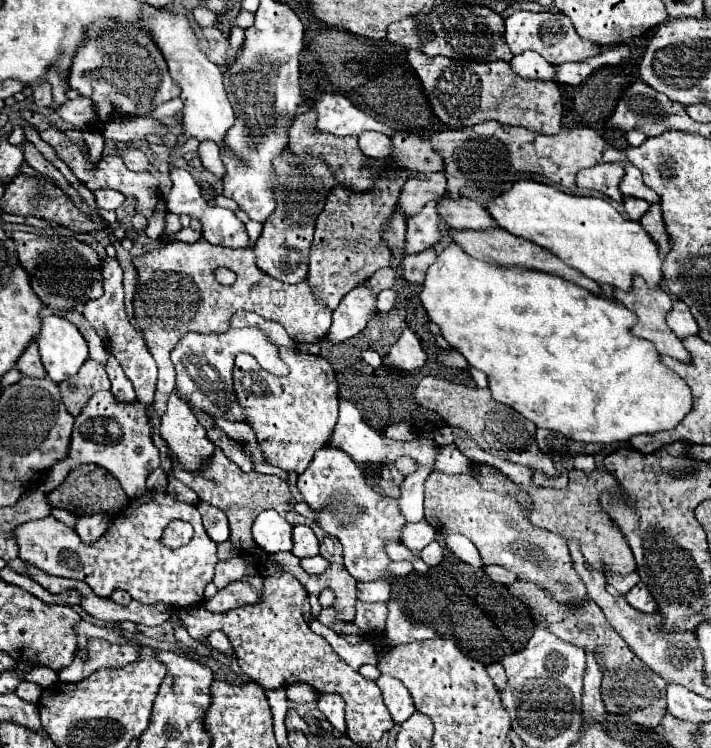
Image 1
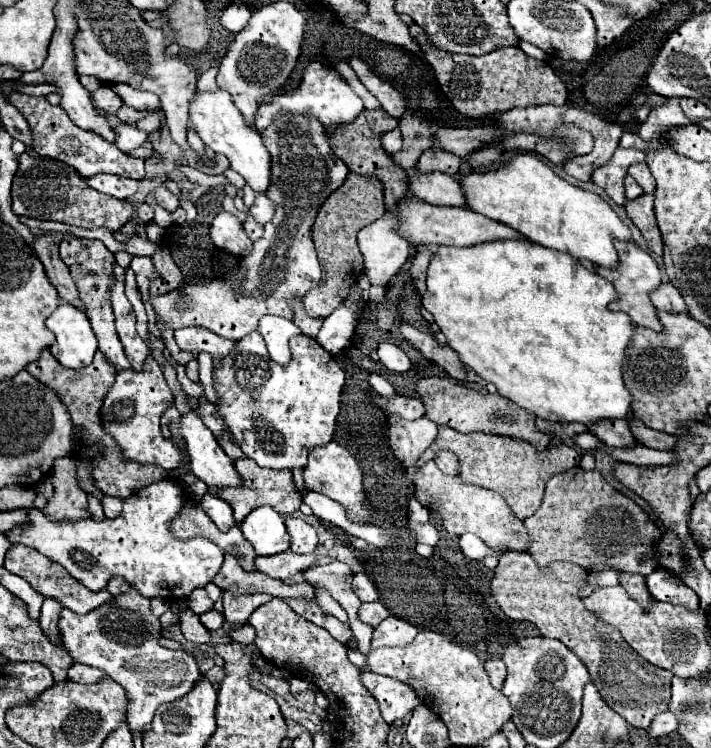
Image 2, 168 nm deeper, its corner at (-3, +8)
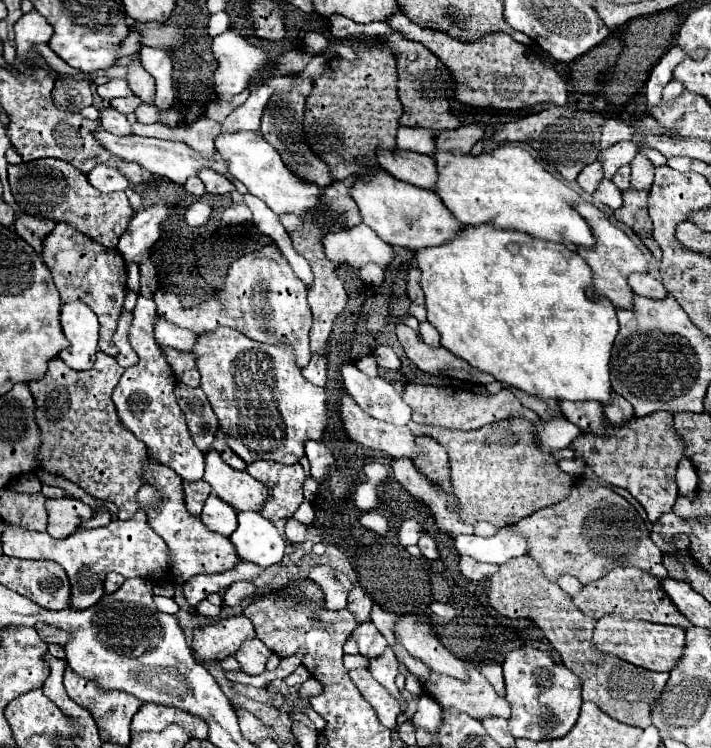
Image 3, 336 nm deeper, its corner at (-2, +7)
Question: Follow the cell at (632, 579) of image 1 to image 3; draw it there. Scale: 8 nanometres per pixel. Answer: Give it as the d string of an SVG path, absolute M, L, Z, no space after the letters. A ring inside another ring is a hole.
M629 566L615 568L607 576L603 576L601 580L583 586L583 590L573 596L573 602L585 616L589 616L593 620L599 620L601 616L605 616L609 612L615 612L625 618L641 618L641 620L659 622L659 624L673 624L673 626L681 626L681 628L691 626L691 622L685 616L681 616L681 612L667 598L667 594L661 588L659 578L645 574L637 568L629 568Z

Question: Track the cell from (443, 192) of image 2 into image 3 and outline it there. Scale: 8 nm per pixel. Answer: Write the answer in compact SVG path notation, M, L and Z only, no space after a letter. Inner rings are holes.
M395 150L395 152L379 152L377 160L381 168L389 172L393 178L413 184L421 190L435 192L437 166L433 156L407 152L407 150Z

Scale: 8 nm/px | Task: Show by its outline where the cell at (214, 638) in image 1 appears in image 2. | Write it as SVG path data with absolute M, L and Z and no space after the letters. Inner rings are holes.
M210 609L210 611L206 611L206 613L200 615L200 621L202 621L202 625L204 625L206 629L214 631L214 629L220 629L220 627L222 627L224 615L222 615L220 611L216 611L216 609Z

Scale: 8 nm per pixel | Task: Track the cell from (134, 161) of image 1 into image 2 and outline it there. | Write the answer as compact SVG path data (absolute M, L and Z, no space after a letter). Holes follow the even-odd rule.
M118 123L114 131L116 131L116 145L124 153L136 149L136 145L142 145L146 141L146 133L130 123Z

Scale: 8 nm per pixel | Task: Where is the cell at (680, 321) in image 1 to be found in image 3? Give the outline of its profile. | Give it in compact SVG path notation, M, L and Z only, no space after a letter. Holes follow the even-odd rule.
M631 274L629 276L629 284L631 284L635 294L645 296L645 298L663 300L667 296L665 286L659 280L655 280L653 276L649 276L649 274Z

